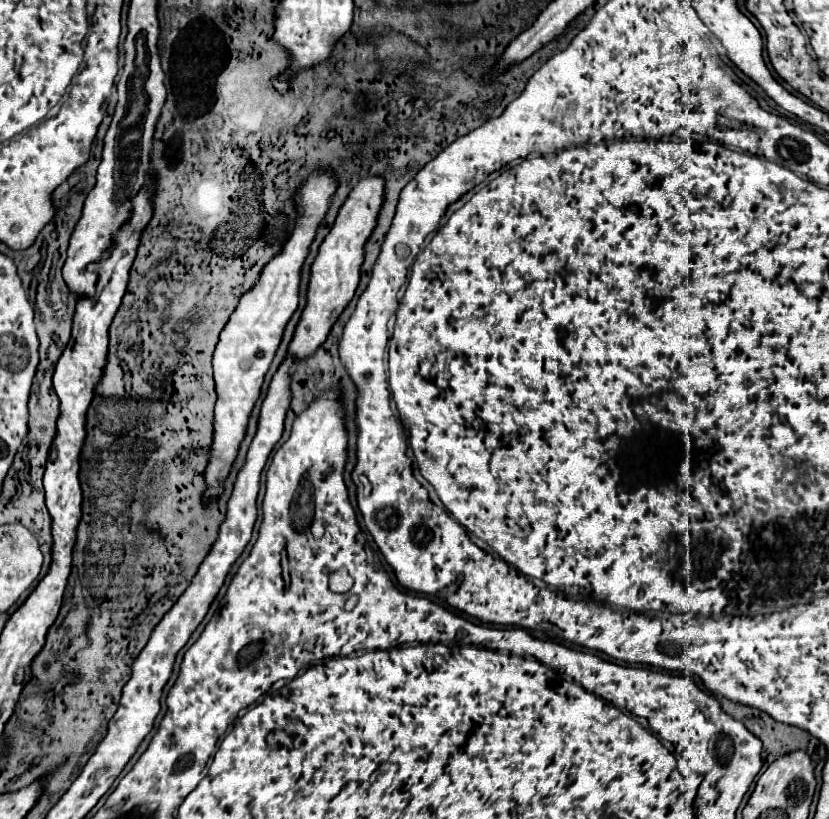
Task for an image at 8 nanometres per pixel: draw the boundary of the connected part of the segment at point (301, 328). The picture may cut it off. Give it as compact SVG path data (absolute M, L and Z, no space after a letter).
M370 175L364 177L360 185L356 185L350 191L348 199L340 207L336 223L328 233L328 237L324 239L324 243L320 245L320 253L312 265L308 301L288 349L288 353L296 361L312 355L326 341L334 321L352 301L362 275L360 267L364 263L364 243L368 241L368 235L372 235L372 227L376 227L376 215L380 215L380 203L384 203L384 181L380 179L380 175Z

